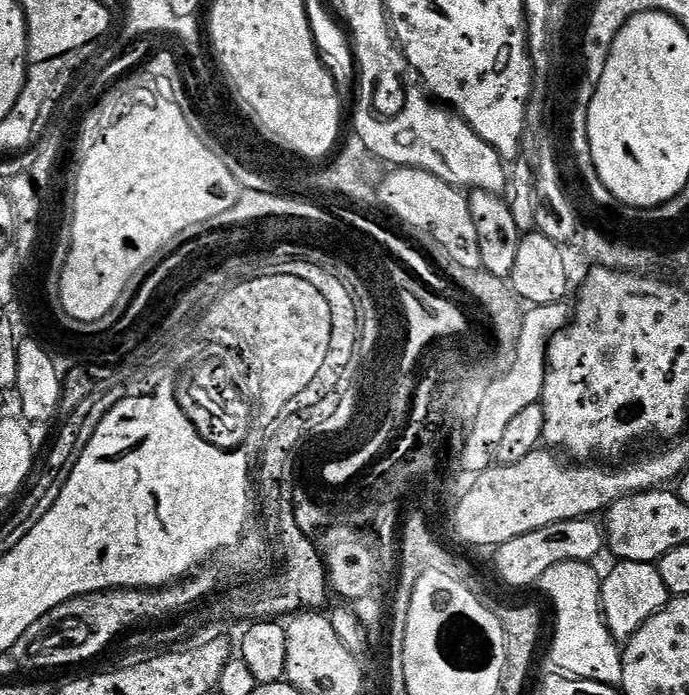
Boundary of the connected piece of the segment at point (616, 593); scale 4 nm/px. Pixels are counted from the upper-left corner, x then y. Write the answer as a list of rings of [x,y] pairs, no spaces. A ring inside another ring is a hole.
[[[622,560],[613,565],[608,576],[606,572],[600,586],[600,609],[604,611],[604,621],[610,634],[618,642],[627,642],[648,619],[668,604],[670,594],[655,563],[643,564]]]

